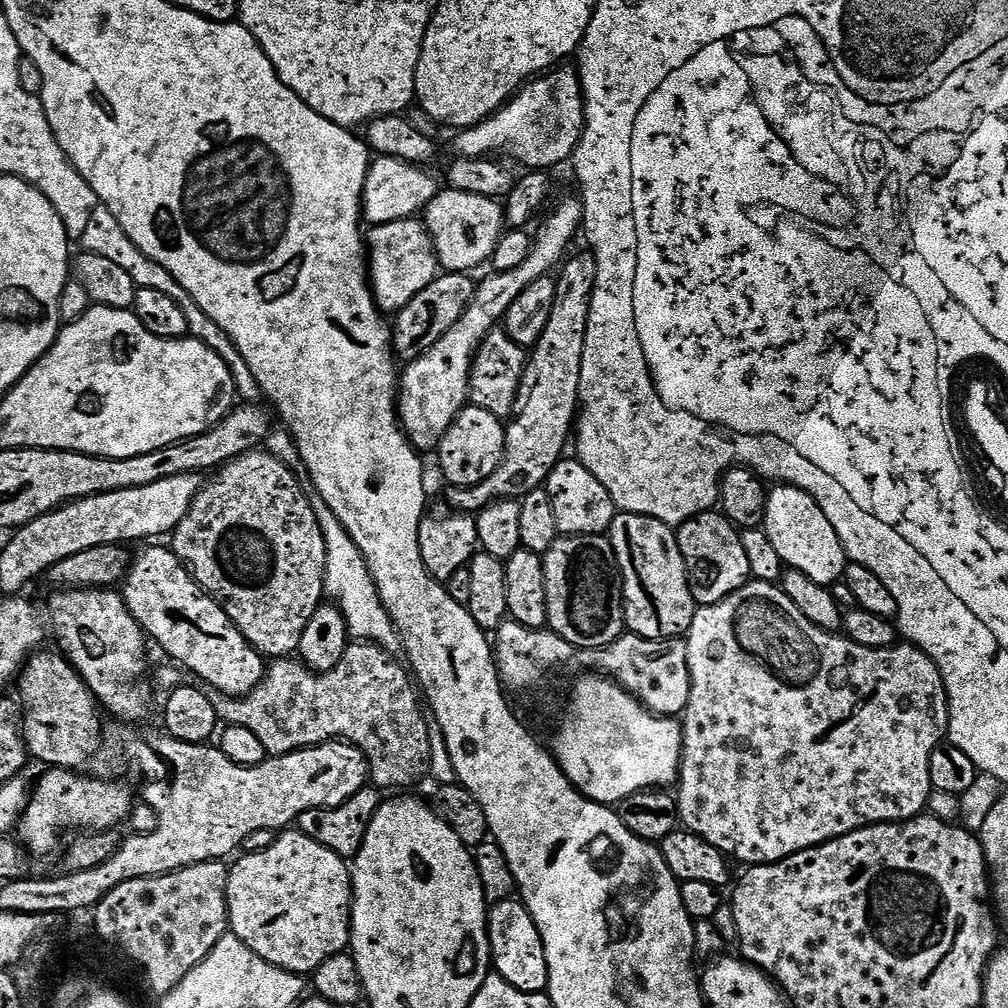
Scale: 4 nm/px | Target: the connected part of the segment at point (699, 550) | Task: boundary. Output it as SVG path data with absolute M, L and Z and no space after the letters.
M719 511L703 512L679 525L676 541L686 562L690 594L696 599L697 605L722 602L722 598L734 594L734 590L748 583L752 571L750 562L746 559L746 550L742 550L740 532Z

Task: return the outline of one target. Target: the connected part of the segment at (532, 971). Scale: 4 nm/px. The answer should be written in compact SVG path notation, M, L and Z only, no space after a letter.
M503 900L489 907L488 941L495 975L506 978L510 986L523 992L544 992L547 989L546 946L542 946L542 934L538 934L538 926L534 926L534 918L523 900Z

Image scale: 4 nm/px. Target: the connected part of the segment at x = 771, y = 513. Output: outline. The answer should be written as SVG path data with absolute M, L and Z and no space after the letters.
M793 484L773 487L768 494L762 530L770 534L770 543L778 549L778 558L782 558L791 571L793 568L793 573L825 586L843 581L850 561L842 546L842 538L838 538L838 530L830 526L830 518L822 514L822 506L818 506L818 502L814 502L806 490Z

